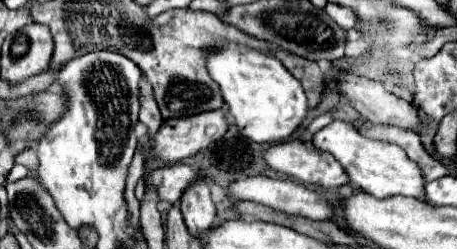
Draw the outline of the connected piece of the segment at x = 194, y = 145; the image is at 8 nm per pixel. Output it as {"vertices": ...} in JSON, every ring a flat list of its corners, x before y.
{"vertices":[[222,109,204,111,204,113,198,113,198,115,164,121,164,125,156,133,156,139,150,145,152,145,152,151,158,159,176,163,176,161,182,161,186,157,196,155,198,151,206,149,210,143,222,139,226,131,228,131,228,119,226,119,226,113]]}

